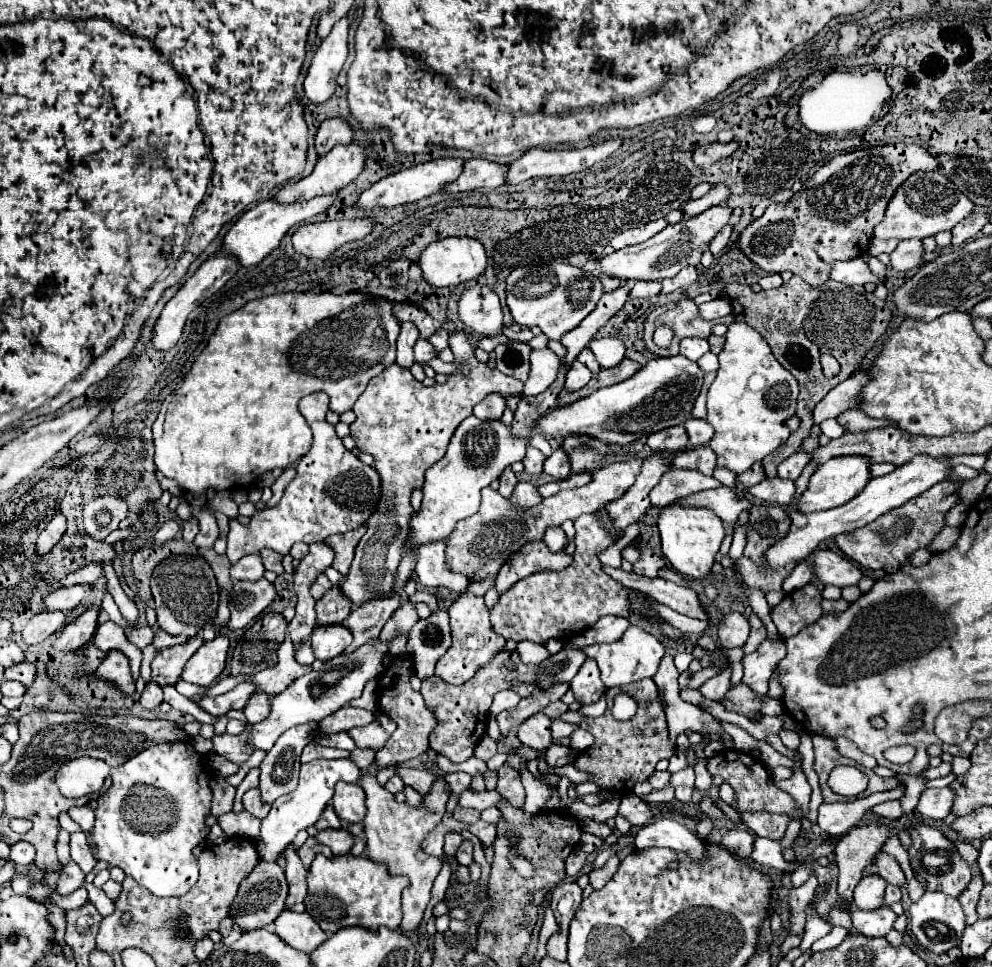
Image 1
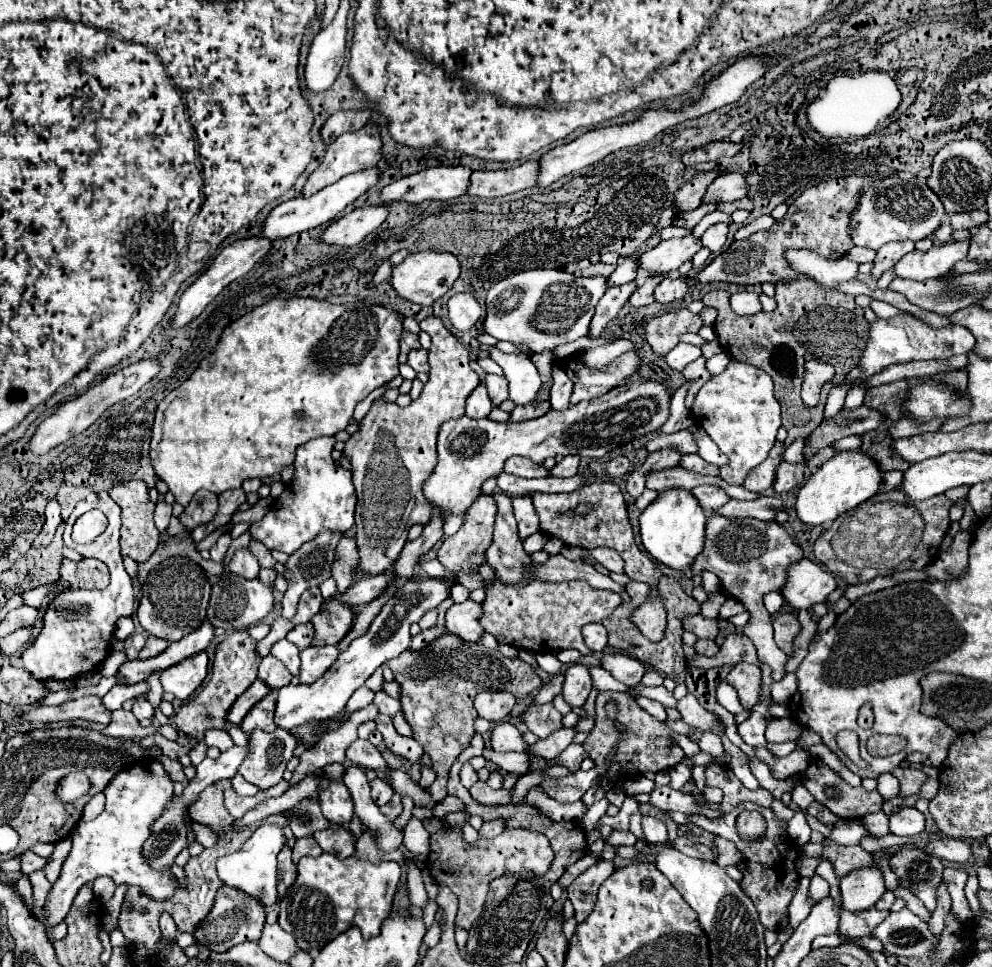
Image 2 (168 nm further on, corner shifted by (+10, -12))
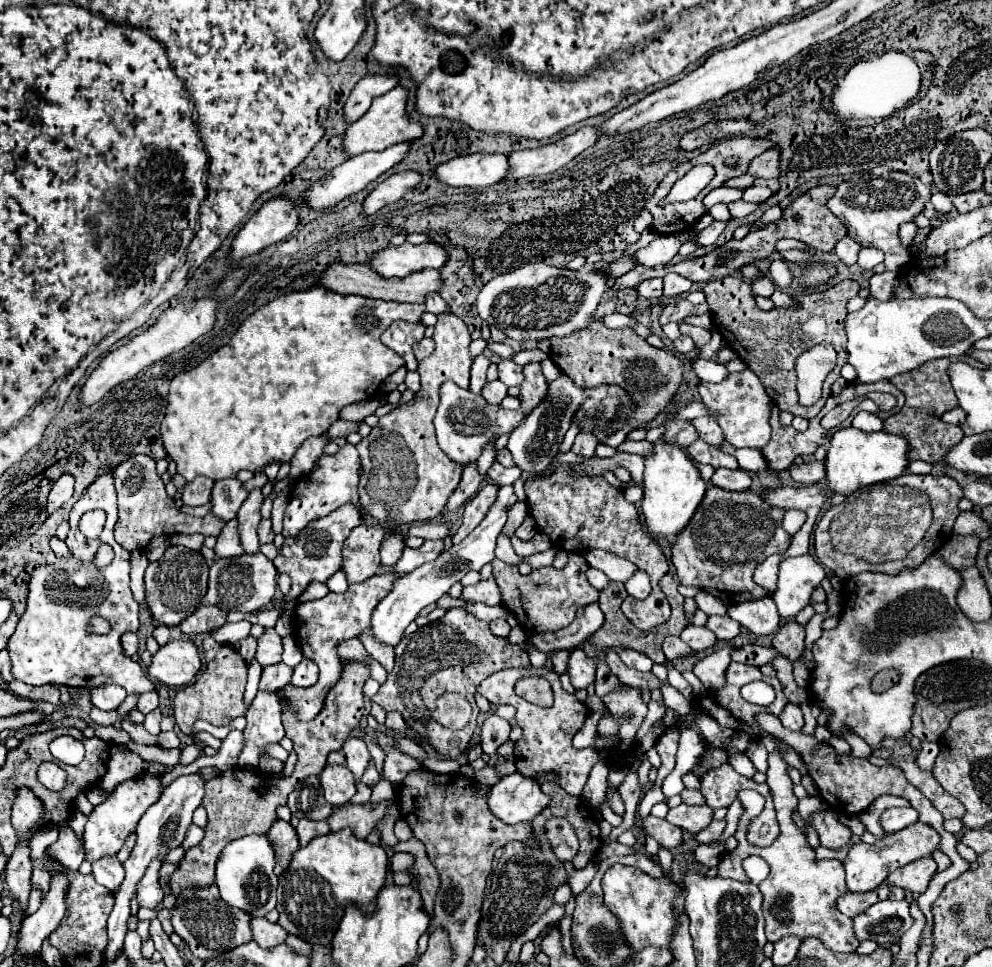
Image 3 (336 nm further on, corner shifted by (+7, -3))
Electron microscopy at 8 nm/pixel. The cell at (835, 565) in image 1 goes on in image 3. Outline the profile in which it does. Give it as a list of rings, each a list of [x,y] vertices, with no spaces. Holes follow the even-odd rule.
[[[812,555],[790,557],[780,563],[778,589],[772,595],[778,615],[782,619],[794,619],[808,603],[812,591],[826,577],[826,571]]]

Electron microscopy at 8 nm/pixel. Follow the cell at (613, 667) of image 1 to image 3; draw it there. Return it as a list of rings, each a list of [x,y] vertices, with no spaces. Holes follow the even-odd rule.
[[[620,649],[618,655],[620,655],[620,659],[622,659],[628,667],[634,667],[634,669],[638,669],[638,671],[650,671],[652,665],[654,665],[646,655],[642,655],[642,653],[634,651],[634,649]]]

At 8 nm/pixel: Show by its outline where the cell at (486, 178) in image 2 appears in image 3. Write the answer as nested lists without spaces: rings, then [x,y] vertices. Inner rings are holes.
[[[582,127],[576,133],[550,143],[542,145],[538,149],[524,149],[510,155],[510,171],[508,181],[528,175],[548,175],[556,169],[564,167],[568,161],[572,161],[576,155],[580,155],[584,149],[592,147],[596,143],[598,129],[596,127]]]

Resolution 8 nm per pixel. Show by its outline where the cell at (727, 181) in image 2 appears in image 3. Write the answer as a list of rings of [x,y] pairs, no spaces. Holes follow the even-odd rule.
[[[770,149],[762,155],[758,155],[752,163],[748,173],[762,177],[762,179],[776,179],[778,177],[778,159],[780,159],[780,151],[778,149]]]

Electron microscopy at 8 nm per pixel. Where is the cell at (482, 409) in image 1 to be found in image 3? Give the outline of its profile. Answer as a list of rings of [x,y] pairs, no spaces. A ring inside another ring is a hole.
[[[480,355],[472,363],[472,379],[470,379],[470,391],[480,393],[480,387],[486,385],[486,371],[490,367],[490,359],[486,355]]]

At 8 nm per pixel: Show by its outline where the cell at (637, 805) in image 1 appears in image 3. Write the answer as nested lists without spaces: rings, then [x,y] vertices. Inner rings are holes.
[[[678,805],[674,809],[668,811],[668,821],[684,831],[690,833],[698,833],[702,829],[706,829],[712,823],[712,809],[708,805],[700,805],[700,807],[690,807],[690,805]]]

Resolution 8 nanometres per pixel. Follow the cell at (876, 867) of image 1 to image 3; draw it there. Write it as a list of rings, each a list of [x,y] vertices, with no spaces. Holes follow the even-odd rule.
[[[830,809],[818,811],[810,817],[810,827],[818,833],[818,839],[828,849],[840,849],[850,843],[852,831],[838,821],[838,815]]]

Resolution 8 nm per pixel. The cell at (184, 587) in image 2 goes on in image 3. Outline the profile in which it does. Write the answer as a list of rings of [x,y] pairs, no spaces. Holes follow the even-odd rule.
[[[168,547],[162,559],[148,565],[146,575],[146,603],[154,615],[154,619],[166,627],[180,625],[190,613],[194,613],[208,587],[208,565],[200,551],[192,551],[188,547]]]

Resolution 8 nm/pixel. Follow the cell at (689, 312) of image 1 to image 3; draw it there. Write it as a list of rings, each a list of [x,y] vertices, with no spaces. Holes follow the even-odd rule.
[[[682,299],[674,305],[666,305],[662,315],[660,315],[660,325],[666,325],[670,321],[676,321],[680,323],[684,317],[688,315],[702,315],[702,313],[708,313],[708,305],[706,303],[700,303],[700,305],[692,305],[688,299]]]

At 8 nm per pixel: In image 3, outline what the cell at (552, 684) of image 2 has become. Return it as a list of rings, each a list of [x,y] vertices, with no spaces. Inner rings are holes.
[[[556,651],[552,653],[552,669],[558,671],[558,675],[562,675],[566,671],[566,665],[568,665],[568,657],[570,657],[570,651]]]

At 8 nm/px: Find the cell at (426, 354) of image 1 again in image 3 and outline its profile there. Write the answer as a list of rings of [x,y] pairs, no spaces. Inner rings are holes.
[[[422,339],[422,341],[418,341],[416,345],[414,345],[414,355],[416,355],[416,359],[418,361],[422,361],[424,357],[428,357],[430,353],[434,351],[434,339]]]

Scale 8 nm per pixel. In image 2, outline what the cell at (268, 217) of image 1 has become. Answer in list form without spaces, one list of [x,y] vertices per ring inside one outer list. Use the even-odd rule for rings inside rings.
[[[371,168],[371,170],[367,170],[367,172],[347,174],[347,176],[343,176],[339,182],[335,182],[335,184],[331,184],[331,186],[325,186],[323,190],[319,190],[317,194],[313,194],[313,196],[309,196],[309,198],[301,198],[301,196],[299,196],[299,198],[293,198],[293,200],[287,200],[287,202],[275,206],[275,208],[269,212],[269,216],[265,218],[259,236],[261,236],[261,238],[267,238],[267,240],[271,240],[271,242],[277,242],[277,240],[287,238],[287,236],[291,236],[291,234],[299,234],[299,232],[303,232],[303,230],[313,230],[313,228],[317,228],[317,226],[323,226],[323,224],[333,222],[345,206],[349,206],[349,204],[351,204],[355,198],[359,198],[365,190],[369,190],[371,186],[375,186],[377,176],[379,176],[379,170],[377,170],[377,168]]]

